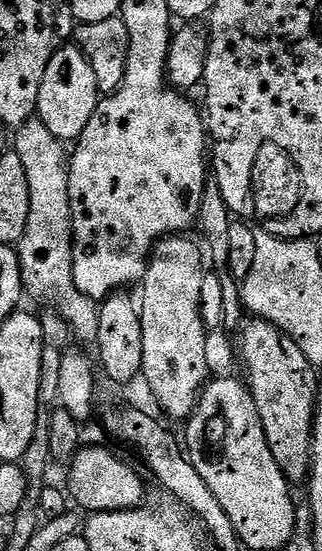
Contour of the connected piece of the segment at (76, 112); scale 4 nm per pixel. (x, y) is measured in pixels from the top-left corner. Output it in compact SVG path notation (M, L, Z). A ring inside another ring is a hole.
M65 45L56 50L54 57L50 57L50 65L46 65L46 77L42 77L42 89L38 89L36 115L55 138L75 141L80 138L86 125L90 125L90 117L94 117L94 109L101 98L90 61L86 61L79 47Z

